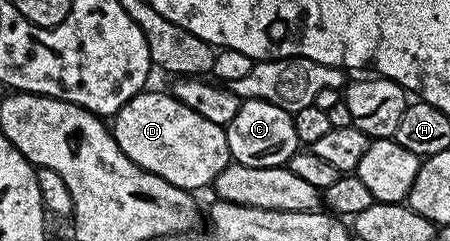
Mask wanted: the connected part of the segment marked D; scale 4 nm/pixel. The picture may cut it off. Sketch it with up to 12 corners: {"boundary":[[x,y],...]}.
{"boundary":[[167,91],[139,92],[110,131],[179,188],[233,163],[225,125]]}

